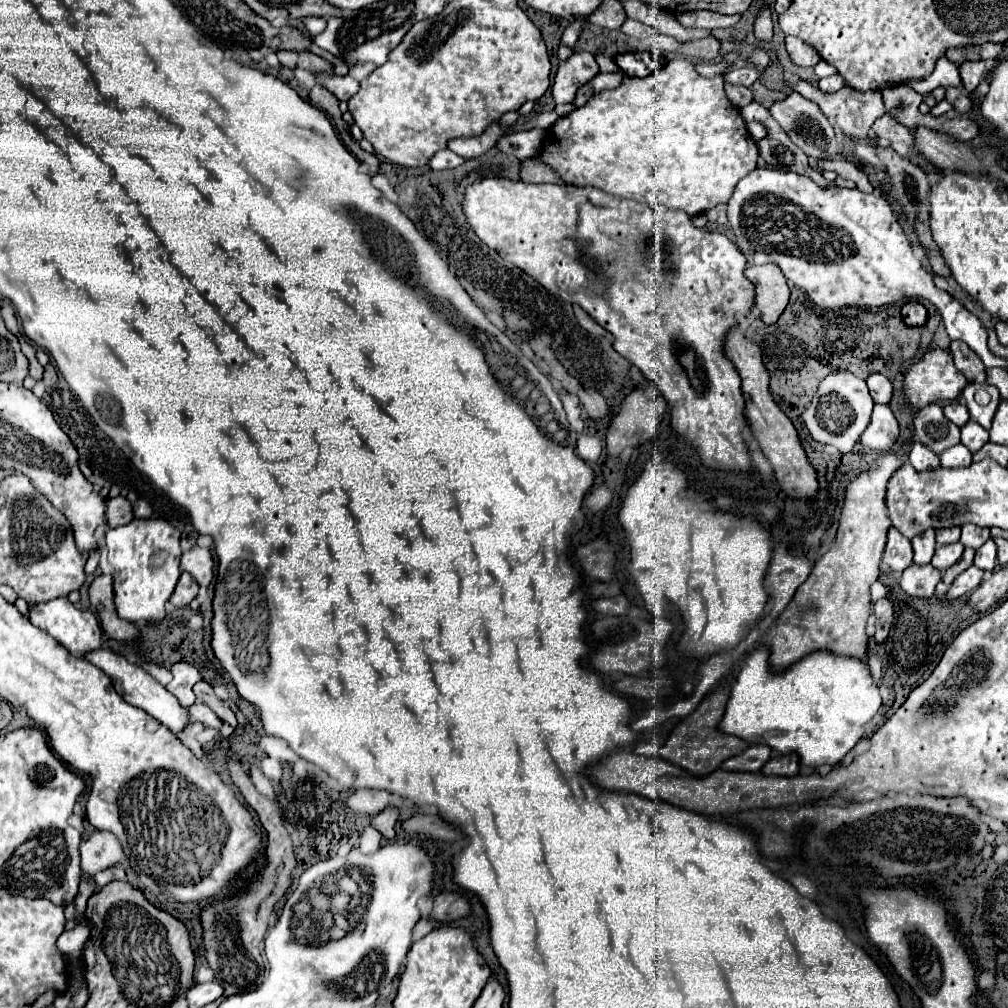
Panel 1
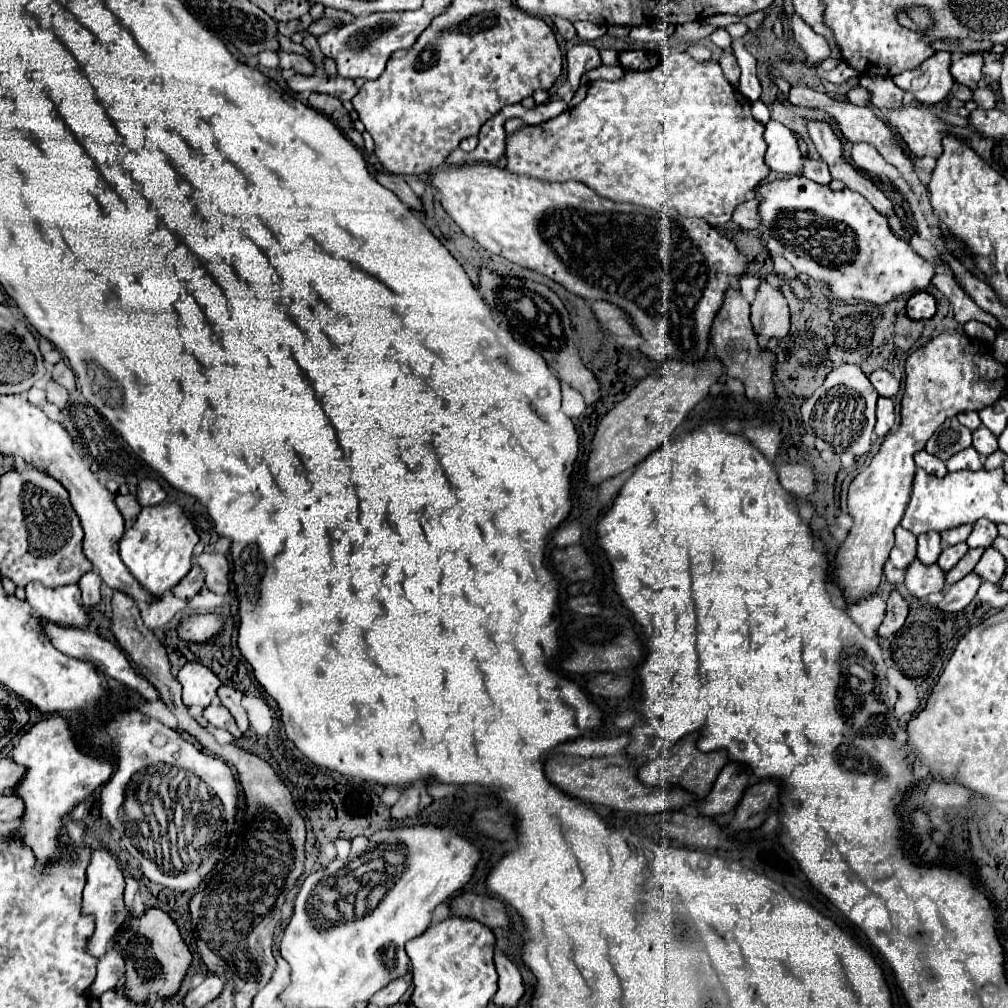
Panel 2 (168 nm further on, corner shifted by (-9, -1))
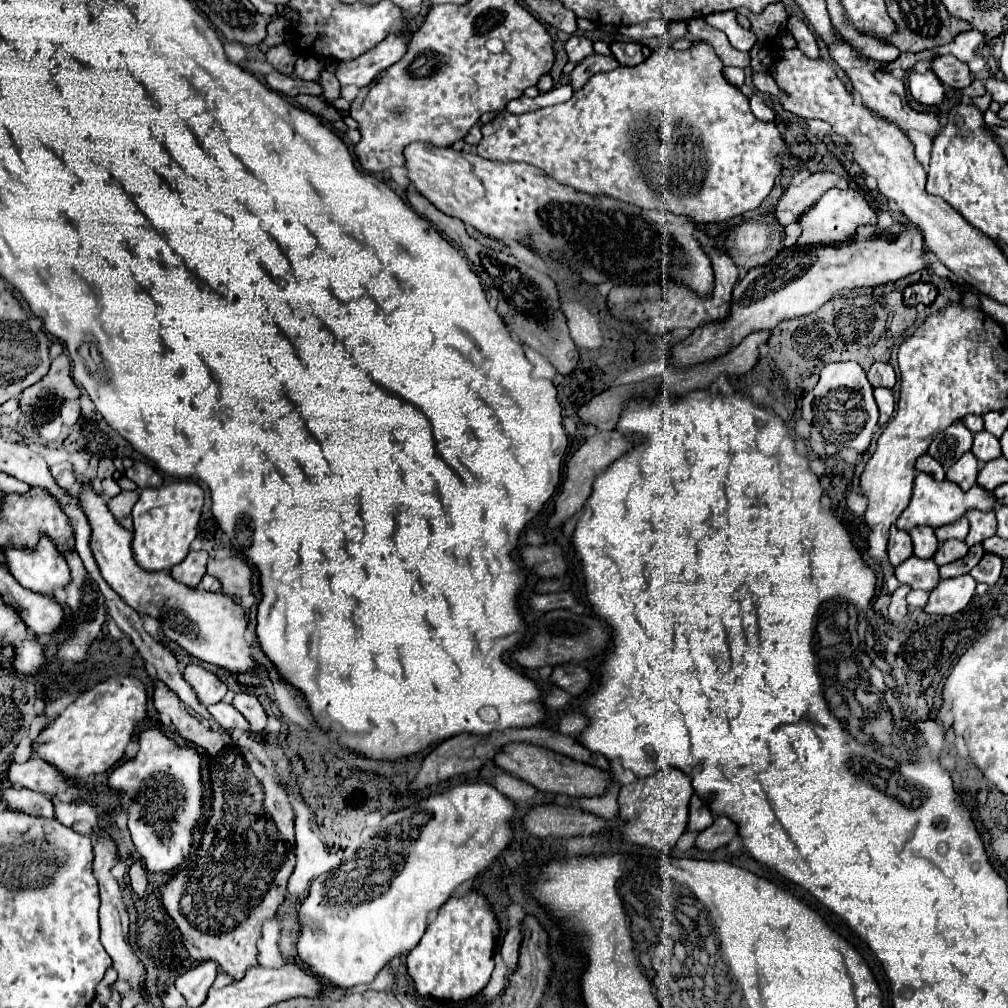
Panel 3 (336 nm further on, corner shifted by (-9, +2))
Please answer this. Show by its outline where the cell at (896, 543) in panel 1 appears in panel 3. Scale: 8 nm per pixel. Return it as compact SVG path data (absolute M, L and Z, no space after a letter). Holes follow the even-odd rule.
M896 526L890 528L890 538L888 538L888 558L892 566L902 564L912 556L912 540L906 530L898 530Z

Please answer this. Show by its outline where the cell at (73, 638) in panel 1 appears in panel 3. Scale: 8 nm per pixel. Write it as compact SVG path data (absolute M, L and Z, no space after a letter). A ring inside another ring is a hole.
M42 538L36 552L6 550L12 576L32 592L54 598L56 590L64 590L70 584L70 570L66 560L56 552L48 538Z

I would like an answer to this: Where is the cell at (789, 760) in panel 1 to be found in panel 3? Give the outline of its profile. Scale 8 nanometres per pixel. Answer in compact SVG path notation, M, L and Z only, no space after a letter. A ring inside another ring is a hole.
M720 814L720 816L716 816L712 826L708 826L706 830L700 832L700 836L696 838L696 846L700 850L716 850L716 848L728 844L736 834L738 834L738 824L734 820L730 820L728 816Z

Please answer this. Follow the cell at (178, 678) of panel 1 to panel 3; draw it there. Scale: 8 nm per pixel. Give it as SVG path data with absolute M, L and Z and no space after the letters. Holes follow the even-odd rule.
M198 664L184 668L184 680L190 686L194 686L198 702L202 706L210 706L210 704L220 702L228 690L226 684L216 674L208 672L204 666L198 666Z

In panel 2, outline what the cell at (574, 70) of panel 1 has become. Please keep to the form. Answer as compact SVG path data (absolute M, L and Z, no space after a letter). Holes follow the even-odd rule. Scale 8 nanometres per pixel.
M576 43L574 47L570 47L566 53L566 61L568 61L568 81L572 89L578 89L578 83L584 71L590 71L602 65L598 49L588 43Z

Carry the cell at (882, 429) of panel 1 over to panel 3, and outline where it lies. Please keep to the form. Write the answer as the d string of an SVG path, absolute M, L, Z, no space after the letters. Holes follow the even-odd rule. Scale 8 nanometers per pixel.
M874 388L874 398L876 398L876 404L880 408L878 426L884 426L884 424L888 424L888 420L892 418L892 412L894 412L892 390L888 390L888 388Z

